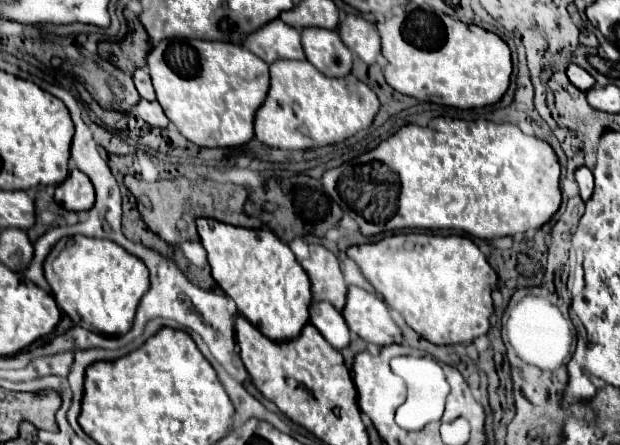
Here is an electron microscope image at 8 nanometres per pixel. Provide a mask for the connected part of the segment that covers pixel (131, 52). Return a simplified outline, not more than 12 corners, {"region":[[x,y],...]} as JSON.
{"region":[[145,28],[121,42],[99,42],[99,56],[127,74],[147,58]]}

